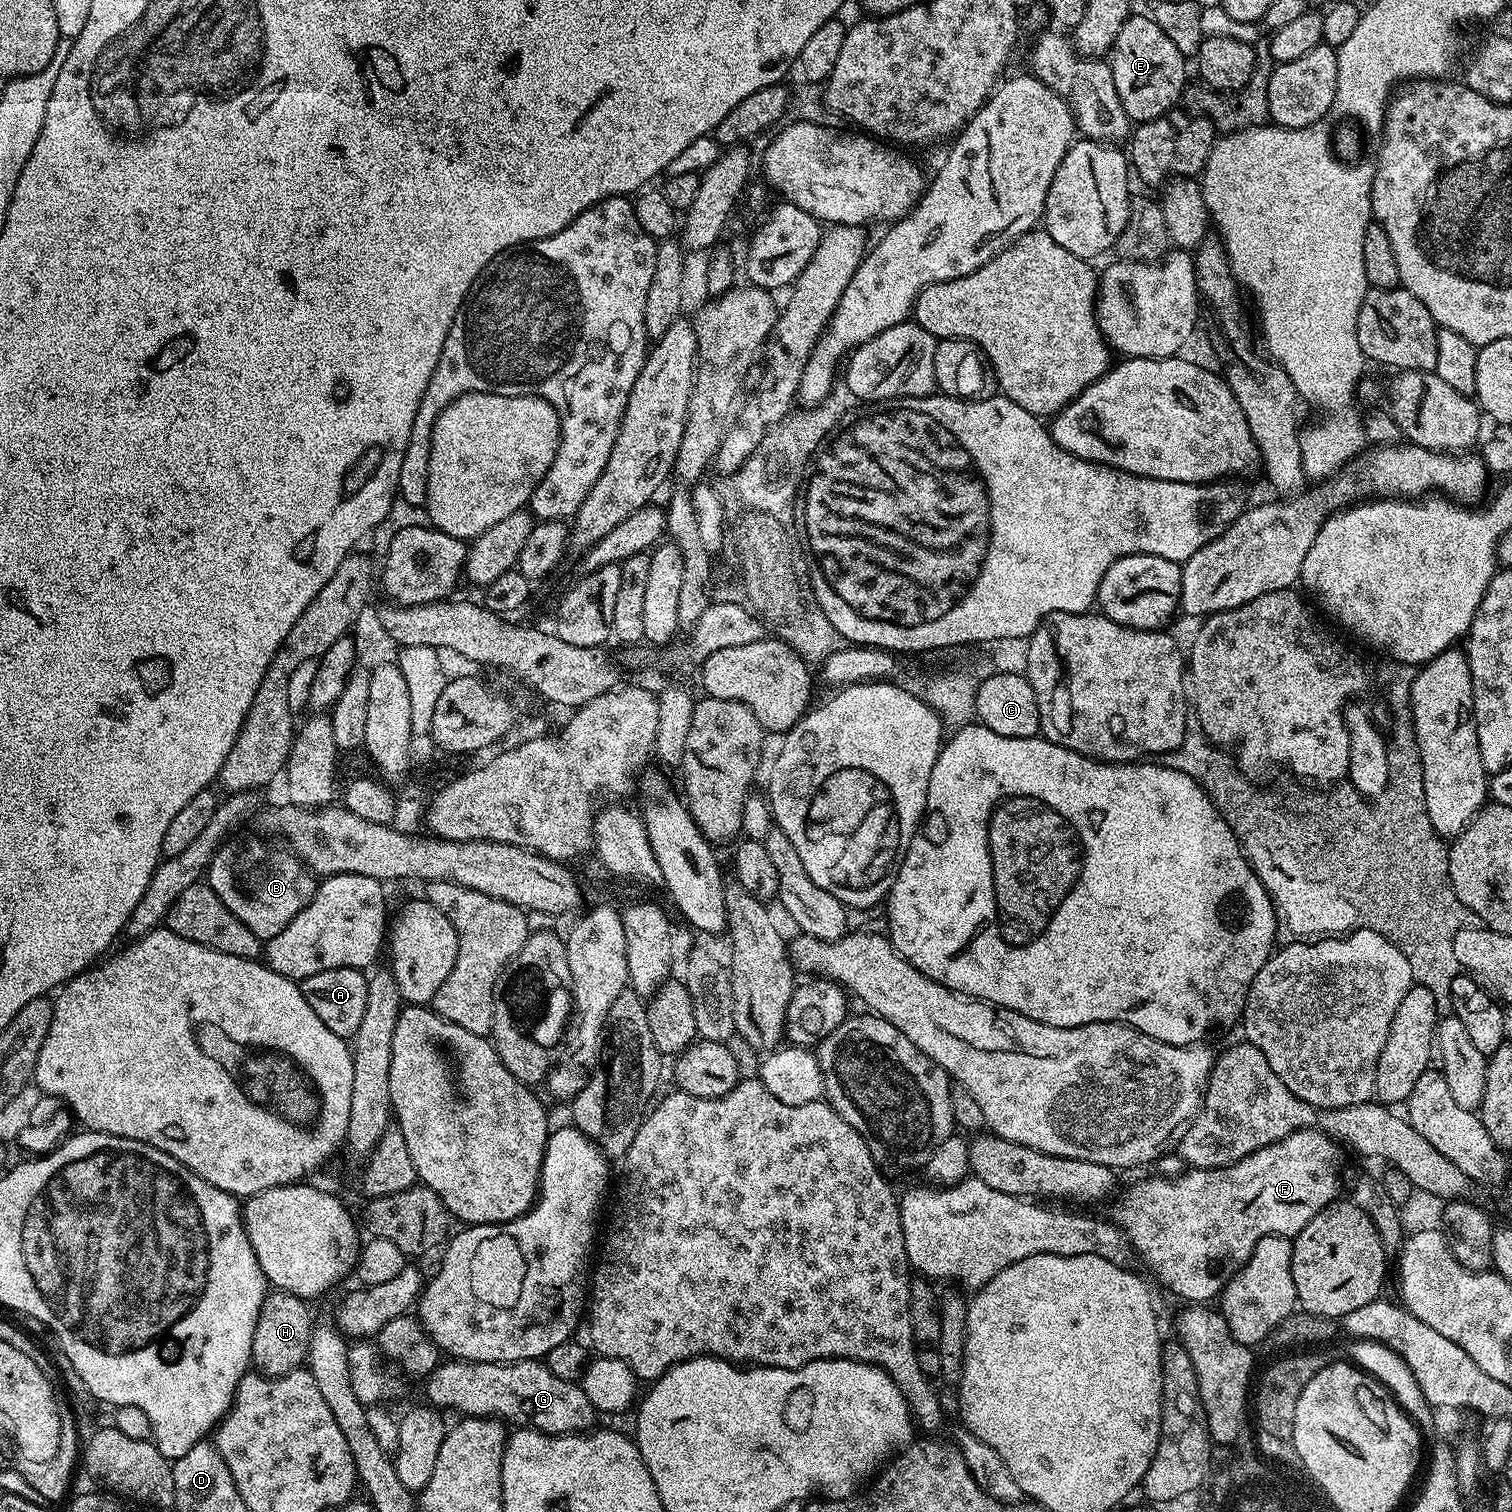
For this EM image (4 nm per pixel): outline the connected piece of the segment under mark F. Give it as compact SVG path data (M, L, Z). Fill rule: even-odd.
M1303 1128L1270 1146L1262 1146L1262 1150L1225 1168L1188 1168L1181 1171L1180 1175L1171 1178L1156 1174L1153 1175L1153 1180L1140 1180L1137 1184L1130 1185L1124 1193L1122 1193L1123 1191L1119 1193L1119 1196L1121 1195L1120 1205L1116 1208L1114 1220L1132 1243L1132 1251L1138 1260L1141 1260L1174 1295L1181 1296L1184 1302L1212 1302L1224 1291L1229 1278L1248 1261L1250 1254L1256 1249L1262 1238L1267 1236L1295 1238L1308 1225L1310 1218L1314 1218L1323 1208L1339 1197L1336 1195L1340 1192L1340 1152L1342 1153L1341 1145L1330 1139L1319 1128Z

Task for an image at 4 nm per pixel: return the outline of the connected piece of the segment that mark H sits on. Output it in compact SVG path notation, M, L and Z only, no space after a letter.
M272 1290L262 1302L258 1322L254 1326L251 1367L262 1376L285 1376L307 1361L314 1317L309 1301L289 1292Z

